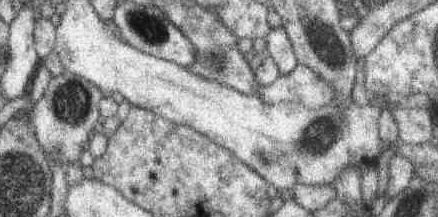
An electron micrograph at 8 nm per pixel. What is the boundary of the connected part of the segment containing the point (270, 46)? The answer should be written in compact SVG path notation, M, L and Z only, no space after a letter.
M279 26L279 28L271 28L271 32L265 36L265 46L259 54L269 54L273 58L273 62L277 64L281 74L291 72L299 62L293 54L293 46L287 38L287 32Z

